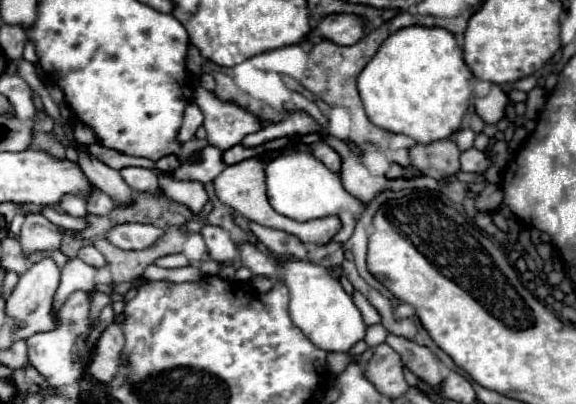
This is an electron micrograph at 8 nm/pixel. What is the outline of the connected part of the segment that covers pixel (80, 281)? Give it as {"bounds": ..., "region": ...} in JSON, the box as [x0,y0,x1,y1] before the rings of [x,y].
{"bounds":[51,259,97,315],"region":[[[69,259],[63,267],[61,273],[61,283],[55,291],[55,299],[53,299],[53,307],[51,307],[51,315],[59,315],[59,307],[63,307],[63,303],[67,301],[69,295],[73,295],[75,291],[85,291],[89,295],[93,295],[95,289],[95,275],[97,269],[83,263],[81,259]]]}

